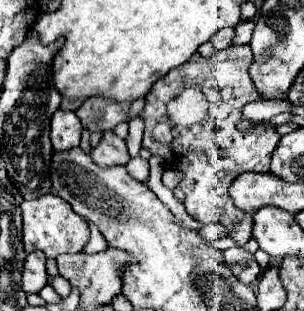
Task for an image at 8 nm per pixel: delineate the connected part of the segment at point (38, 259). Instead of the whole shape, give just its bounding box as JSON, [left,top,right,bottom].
[22,252,48,294]

